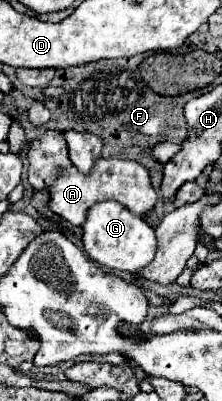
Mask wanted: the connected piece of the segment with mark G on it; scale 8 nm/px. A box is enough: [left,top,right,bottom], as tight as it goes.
[83,202,157,274]

